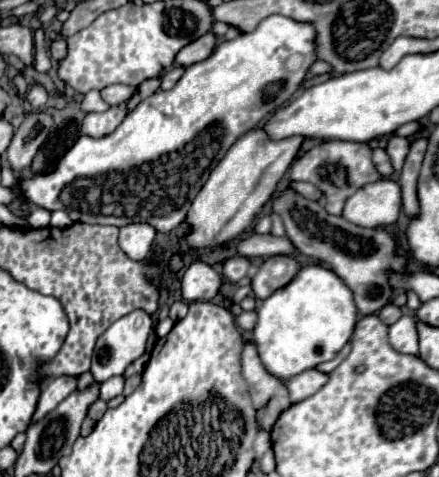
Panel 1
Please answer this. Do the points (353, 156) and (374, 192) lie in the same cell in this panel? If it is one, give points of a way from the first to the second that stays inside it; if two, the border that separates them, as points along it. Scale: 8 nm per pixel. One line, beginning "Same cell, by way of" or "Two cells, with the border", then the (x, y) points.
Two cells, with the border (342, 216), (348, 199), (352, 198), (356, 191), (359, 191), (364, 185), (374, 183), (374, 181), (381, 178)

